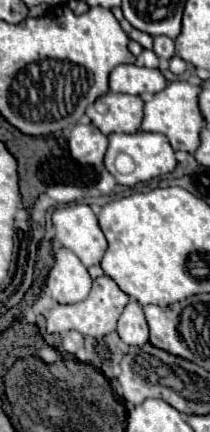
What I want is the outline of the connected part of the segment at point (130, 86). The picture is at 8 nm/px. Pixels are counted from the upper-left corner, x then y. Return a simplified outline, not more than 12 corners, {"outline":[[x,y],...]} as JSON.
{"outline":[[118,65],[110,91],[154,95],[166,87],[158,69]]}

